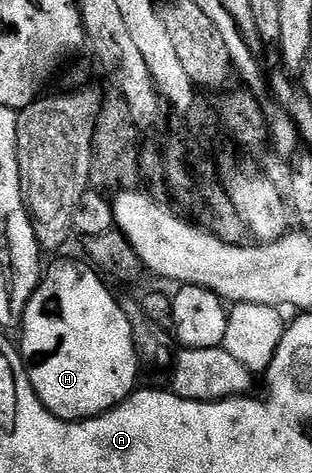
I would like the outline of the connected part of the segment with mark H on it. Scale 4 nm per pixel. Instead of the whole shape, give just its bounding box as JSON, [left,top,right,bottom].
[19,262,139,422]

